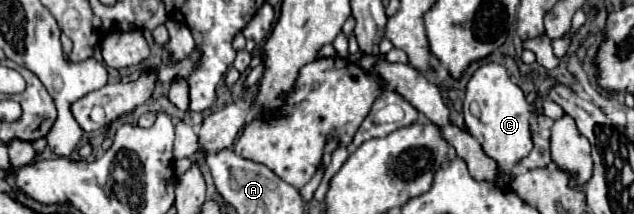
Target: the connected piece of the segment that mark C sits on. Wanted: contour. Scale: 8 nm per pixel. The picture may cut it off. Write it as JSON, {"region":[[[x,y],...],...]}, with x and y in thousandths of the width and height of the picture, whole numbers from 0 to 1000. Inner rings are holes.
{"region":[[[763,299],[744,346],[735,402],[732,561],[738,617],[757,664],[763,710],[785,757],[785,785],[792,785],[792,822],[798,822],[798,850],[804,850],[808,776],[817,766],[817,748],[823,748],[826,729],[833,729],[839,692],[836,495],[830,477],[826,430],[804,374],[792,299]],[[741,477],[754,477],[754,533],[741,523]]]}

